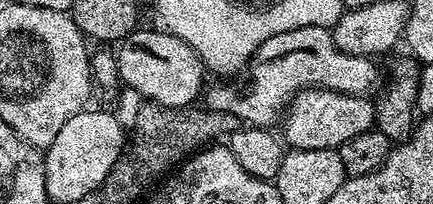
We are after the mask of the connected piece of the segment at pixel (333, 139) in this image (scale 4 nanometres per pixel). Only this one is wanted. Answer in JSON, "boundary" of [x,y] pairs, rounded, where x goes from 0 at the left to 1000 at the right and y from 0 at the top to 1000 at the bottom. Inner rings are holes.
{"boundary":[[[716,431],[691,441],[654,559],[658,598],[658,676],[681,735],[776,735],[811,667],[829,667],[834,647],[864,632],[866,520],[843,471],[788,461],[781,441]]]}

